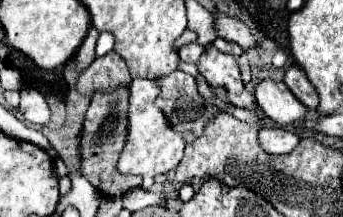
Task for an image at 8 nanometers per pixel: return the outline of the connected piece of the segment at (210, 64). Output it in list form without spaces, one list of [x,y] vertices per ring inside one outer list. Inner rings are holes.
[[[209,43],[207,55],[201,57],[201,61],[199,61],[199,71],[213,89],[217,89],[217,87],[227,89],[229,103],[233,103],[237,107],[247,107],[247,109],[253,107],[253,95],[245,89],[241,75],[239,75],[237,61],[231,55],[219,53]]]

